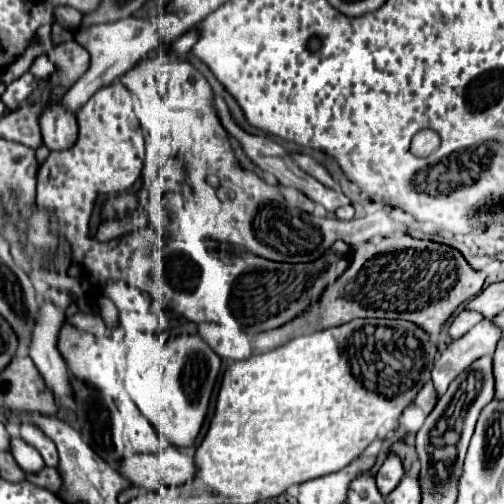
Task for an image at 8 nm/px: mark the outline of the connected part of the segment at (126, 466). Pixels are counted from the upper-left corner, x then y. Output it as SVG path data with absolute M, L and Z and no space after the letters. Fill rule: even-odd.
M164 445L158 455L134 455L122 459L118 471L134 485L156 491L158 487L180 487L194 479L198 467L194 457Z

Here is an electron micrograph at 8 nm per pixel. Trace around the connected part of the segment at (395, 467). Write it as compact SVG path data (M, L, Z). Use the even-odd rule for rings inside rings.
M390 453L390 455L388 455L388 459L384 461L384 465L380 467L378 475L376 475L378 491L386 497L388 493L392 493L392 491L398 487L398 483L400 483L400 479L402 479L402 475L404 475L404 469L402 469L400 459L398 459L394 453Z

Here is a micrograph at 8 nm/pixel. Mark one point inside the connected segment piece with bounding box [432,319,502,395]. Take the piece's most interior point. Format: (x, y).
(480, 340)

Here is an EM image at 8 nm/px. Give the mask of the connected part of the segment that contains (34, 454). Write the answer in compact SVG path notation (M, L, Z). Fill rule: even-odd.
M12 437L12 447L14 447L14 459L18 461L18 465L26 471L26 473L38 473L44 467L44 461L40 457L40 453L26 445L22 439Z

